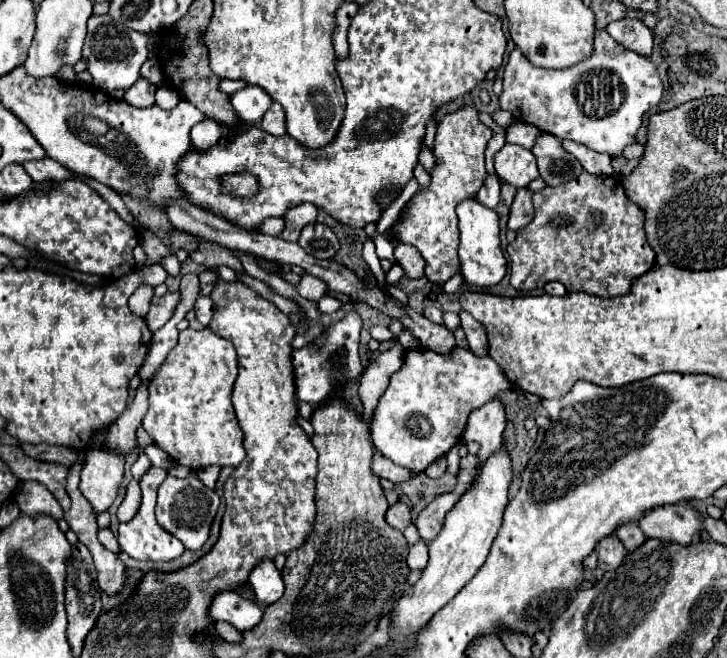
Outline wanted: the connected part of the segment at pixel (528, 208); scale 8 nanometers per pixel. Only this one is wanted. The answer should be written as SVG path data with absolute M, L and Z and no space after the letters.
M520 188L516 192L514 204L510 208L510 220L508 220L508 228L518 232L520 228L524 228L526 224L530 224L534 216L534 208L532 208L532 192L528 188Z

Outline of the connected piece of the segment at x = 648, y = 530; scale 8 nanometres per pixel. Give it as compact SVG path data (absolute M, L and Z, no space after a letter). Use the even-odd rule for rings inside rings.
M672 504L664 508L652 508L644 520L638 520L640 530L648 538L660 538L660 540L672 540L678 544L690 544L696 540L700 532L698 512L690 508L690 504Z

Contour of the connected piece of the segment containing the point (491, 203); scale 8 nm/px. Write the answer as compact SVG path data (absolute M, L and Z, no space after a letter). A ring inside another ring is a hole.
M488 174L484 180L484 186L480 188L480 192L476 194L476 198L488 206L488 208L496 208L498 198L500 198L500 178L496 174Z

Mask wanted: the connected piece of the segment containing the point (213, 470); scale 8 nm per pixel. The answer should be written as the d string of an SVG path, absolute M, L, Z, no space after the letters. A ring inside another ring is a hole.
M210 466L210 468L198 470L198 472L196 472L196 476L202 480L202 484L204 484L204 486L214 488L214 484L216 484L216 480L218 480L218 472L220 472L220 468L218 468L218 466Z

